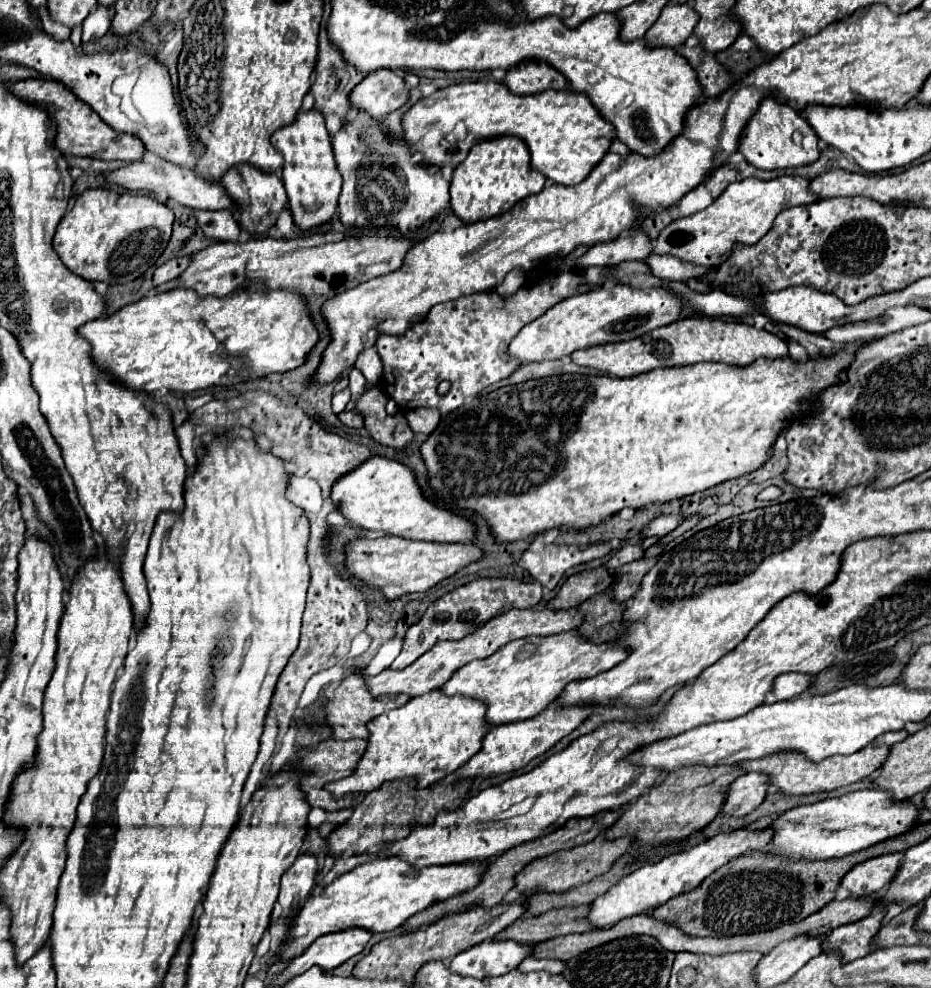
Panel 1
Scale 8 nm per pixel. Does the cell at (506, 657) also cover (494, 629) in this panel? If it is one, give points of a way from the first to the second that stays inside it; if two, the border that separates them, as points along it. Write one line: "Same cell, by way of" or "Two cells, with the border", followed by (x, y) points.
Two cells, with the border (453, 672), (462, 668), (465, 664), (470, 664), (473, 660), (491, 656), (499, 648), (512, 641), (531, 636), (543, 637), (556, 634)

